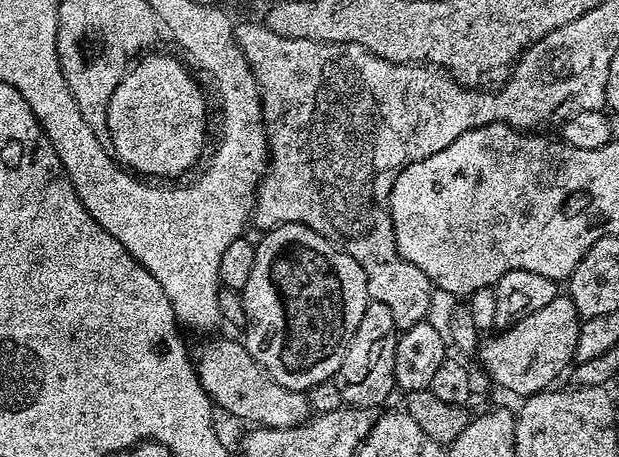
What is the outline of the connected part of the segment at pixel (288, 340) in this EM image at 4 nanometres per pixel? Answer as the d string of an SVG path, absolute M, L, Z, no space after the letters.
M277 225L269 229L256 245L254 272L242 291L246 321L242 344L260 366L282 387L307 391L323 381L335 378L348 350L362 311L369 303L366 275L350 255L340 252L322 235L304 225Z

